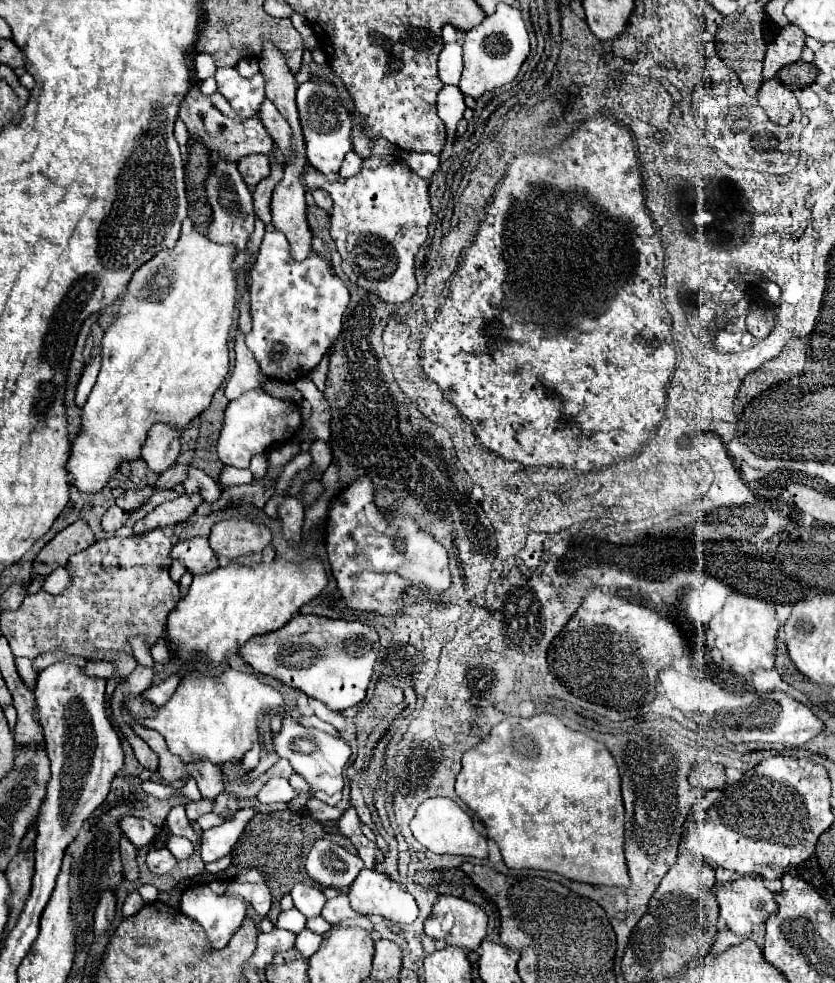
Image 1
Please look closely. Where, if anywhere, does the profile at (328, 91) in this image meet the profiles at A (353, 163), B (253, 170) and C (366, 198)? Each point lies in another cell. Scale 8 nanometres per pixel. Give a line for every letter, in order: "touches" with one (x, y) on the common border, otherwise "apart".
A: touches (342, 161)
B: apart
C: touches (317, 170)

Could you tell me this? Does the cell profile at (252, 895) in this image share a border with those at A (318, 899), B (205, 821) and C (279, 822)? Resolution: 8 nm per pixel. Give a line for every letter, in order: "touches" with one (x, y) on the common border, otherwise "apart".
A: apart
B: apart
C: touches (271, 897)

